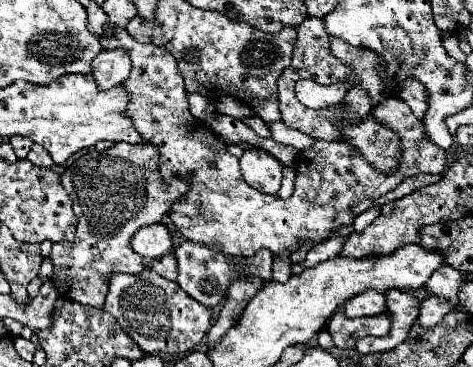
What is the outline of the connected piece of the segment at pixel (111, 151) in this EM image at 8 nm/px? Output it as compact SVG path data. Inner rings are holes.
M115 143L107 151L87 149L87 155L75 163L71 163L61 173L61 185L69 193L73 201L73 213L77 217L77 231L73 243L55 243L51 251L53 259L53 285L57 287L63 299L73 299L83 305L101 307L107 295L107 279L111 273L141 273L143 259L131 249L131 237L147 225L161 223L165 215L169 215L171 207L179 201L179 197L189 193L187 179L173 177L169 183L163 181L159 171L159 151L153 145L133 145L133 143Z

